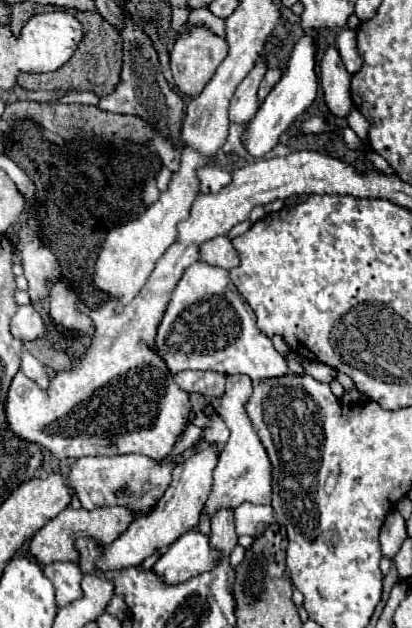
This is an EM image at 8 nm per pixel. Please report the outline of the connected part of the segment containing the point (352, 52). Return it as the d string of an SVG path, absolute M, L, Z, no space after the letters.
M350 28L342 30L342 32L338 34L336 48L338 48L340 56L342 56L342 62L344 62L346 70L348 70L350 74L358 72L360 66L362 66L362 58L360 58L358 48L356 48L356 30L350 30Z

